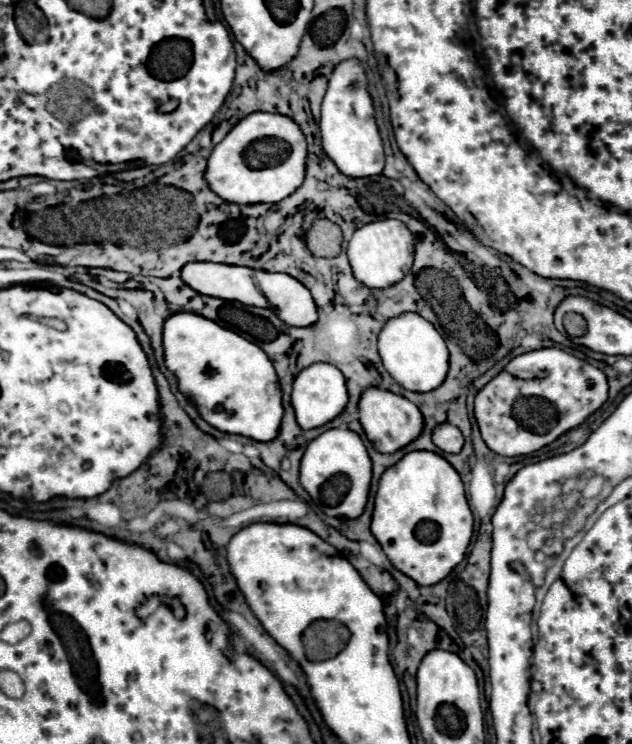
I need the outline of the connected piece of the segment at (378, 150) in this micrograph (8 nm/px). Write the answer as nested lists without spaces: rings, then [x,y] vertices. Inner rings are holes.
[[[358,60],[340,62],[328,82],[328,90],[322,102],[322,120],[320,120],[322,148],[326,156],[344,172],[348,178],[368,178],[382,174],[384,168],[384,150],[374,120],[374,106],[368,94],[366,72]]]

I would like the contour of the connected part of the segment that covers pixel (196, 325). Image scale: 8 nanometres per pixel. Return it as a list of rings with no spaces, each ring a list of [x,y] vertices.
[[[192,312],[170,316],[164,324],[166,366],[178,376],[180,392],[198,406],[200,416],[214,428],[258,442],[278,436],[282,424],[282,392],[266,352],[232,330]]]

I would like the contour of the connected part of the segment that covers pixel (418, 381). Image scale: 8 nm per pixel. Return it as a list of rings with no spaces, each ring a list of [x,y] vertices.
[[[402,314],[386,322],[378,338],[378,352],[388,374],[410,392],[432,392],[448,374],[448,348],[436,328],[418,314]]]

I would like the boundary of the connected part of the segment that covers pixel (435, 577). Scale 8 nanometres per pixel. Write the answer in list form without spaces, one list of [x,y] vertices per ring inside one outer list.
[[[408,452],[396,466],[388,468],[382,478],[374,500],[372,534],[384,548],[388,560],[420,586],[432,586],[450,576],[450,572],[464,560],[466,548],[472,538],[472,512],[464,494],[464,484],[458,472],[434,452]]]

